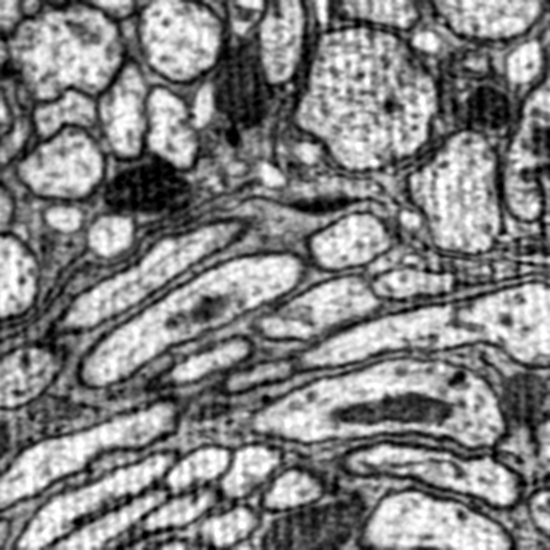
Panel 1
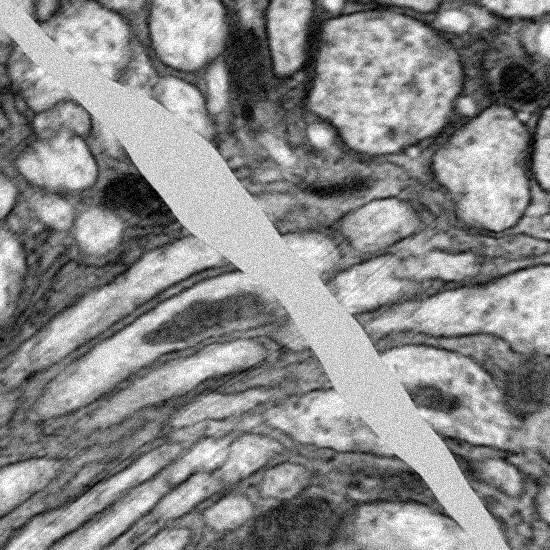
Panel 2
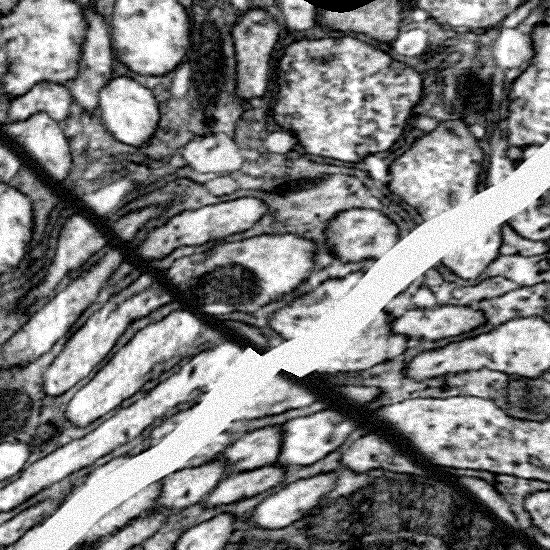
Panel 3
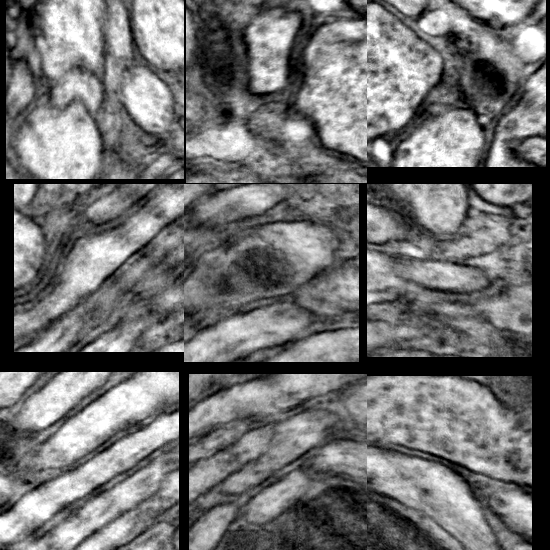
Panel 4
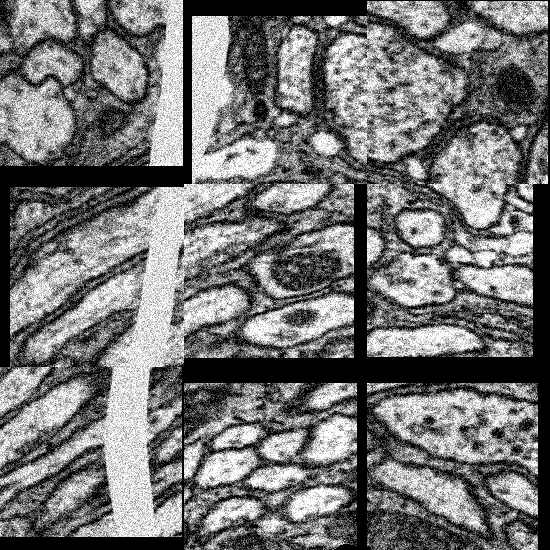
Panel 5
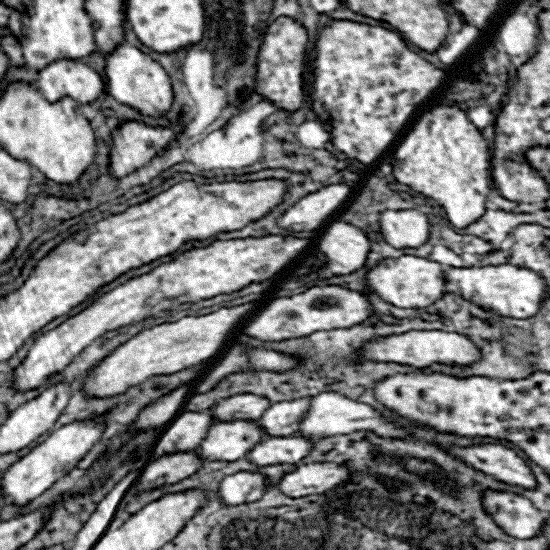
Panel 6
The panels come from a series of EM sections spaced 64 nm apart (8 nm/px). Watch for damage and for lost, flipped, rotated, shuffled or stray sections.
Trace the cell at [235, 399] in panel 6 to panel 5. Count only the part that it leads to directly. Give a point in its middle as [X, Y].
[240, 437]

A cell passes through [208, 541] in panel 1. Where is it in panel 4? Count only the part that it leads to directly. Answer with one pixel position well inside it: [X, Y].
[271, 503]

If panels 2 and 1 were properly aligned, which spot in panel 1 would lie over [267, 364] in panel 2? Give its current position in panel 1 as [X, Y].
[272, 356]

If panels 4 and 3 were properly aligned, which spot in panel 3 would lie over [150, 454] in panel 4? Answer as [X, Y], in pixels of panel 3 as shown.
[150, 423]

